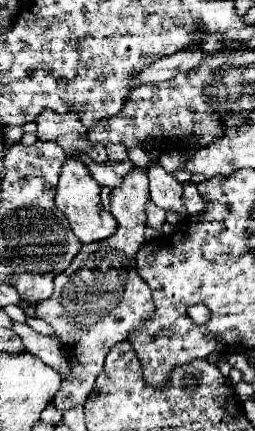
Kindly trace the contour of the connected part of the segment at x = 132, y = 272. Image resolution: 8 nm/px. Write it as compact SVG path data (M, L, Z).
M133 167L125 179L111 189L111 215L117 221L117 233L113 237L109 237L107 241L101 243L91 243L91 245L83 245L81 253L71 261L69 269L61 275L55 277L55 291L49 299L41 301L41 305L37 305L37 317L47 321L53 329L55 335L61 339L65 357L71 363L71 377L63 379L59 393L53 399L53 405L59 411L67 411L75 405L83 405L95 385L95 377L103 367L105 361L105 353L109 353L109 349L127 339L129 329L139 327L143 321L147 321L153 311L153 299L151 299L151 289L147 287L147 283L139 277L137 269L135 269L135 251L133 247L143 247L145 245L145 205L149 201L149 181L147 181L147 169L145 167Z

